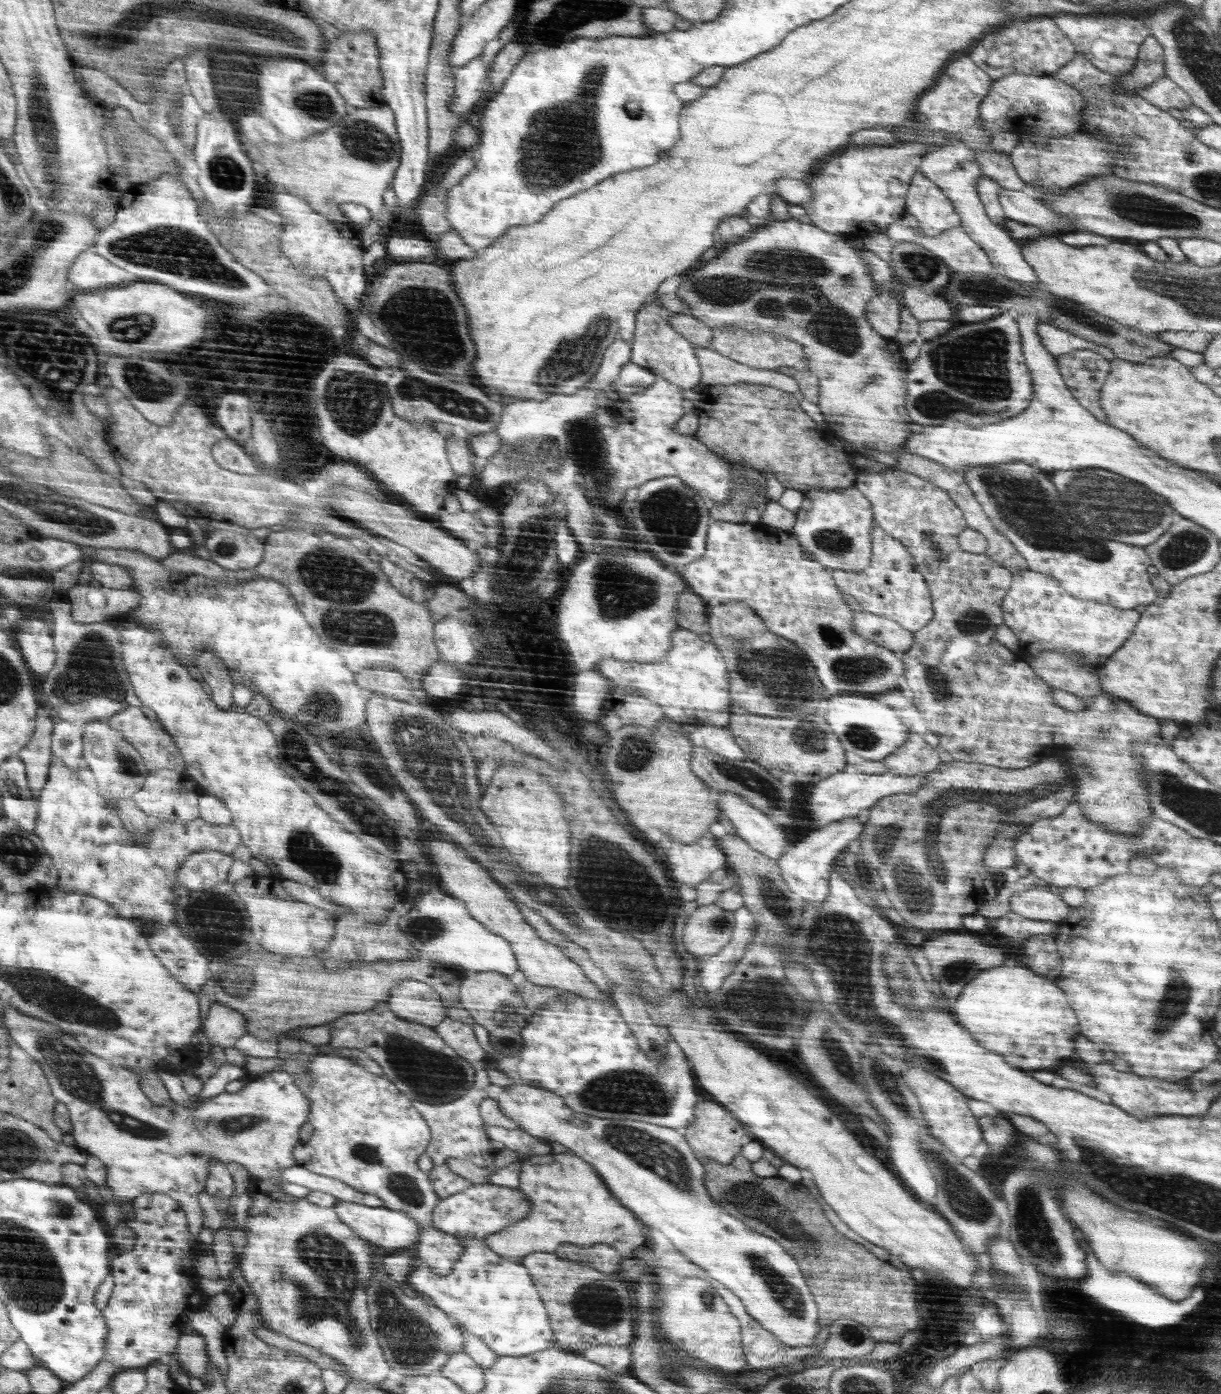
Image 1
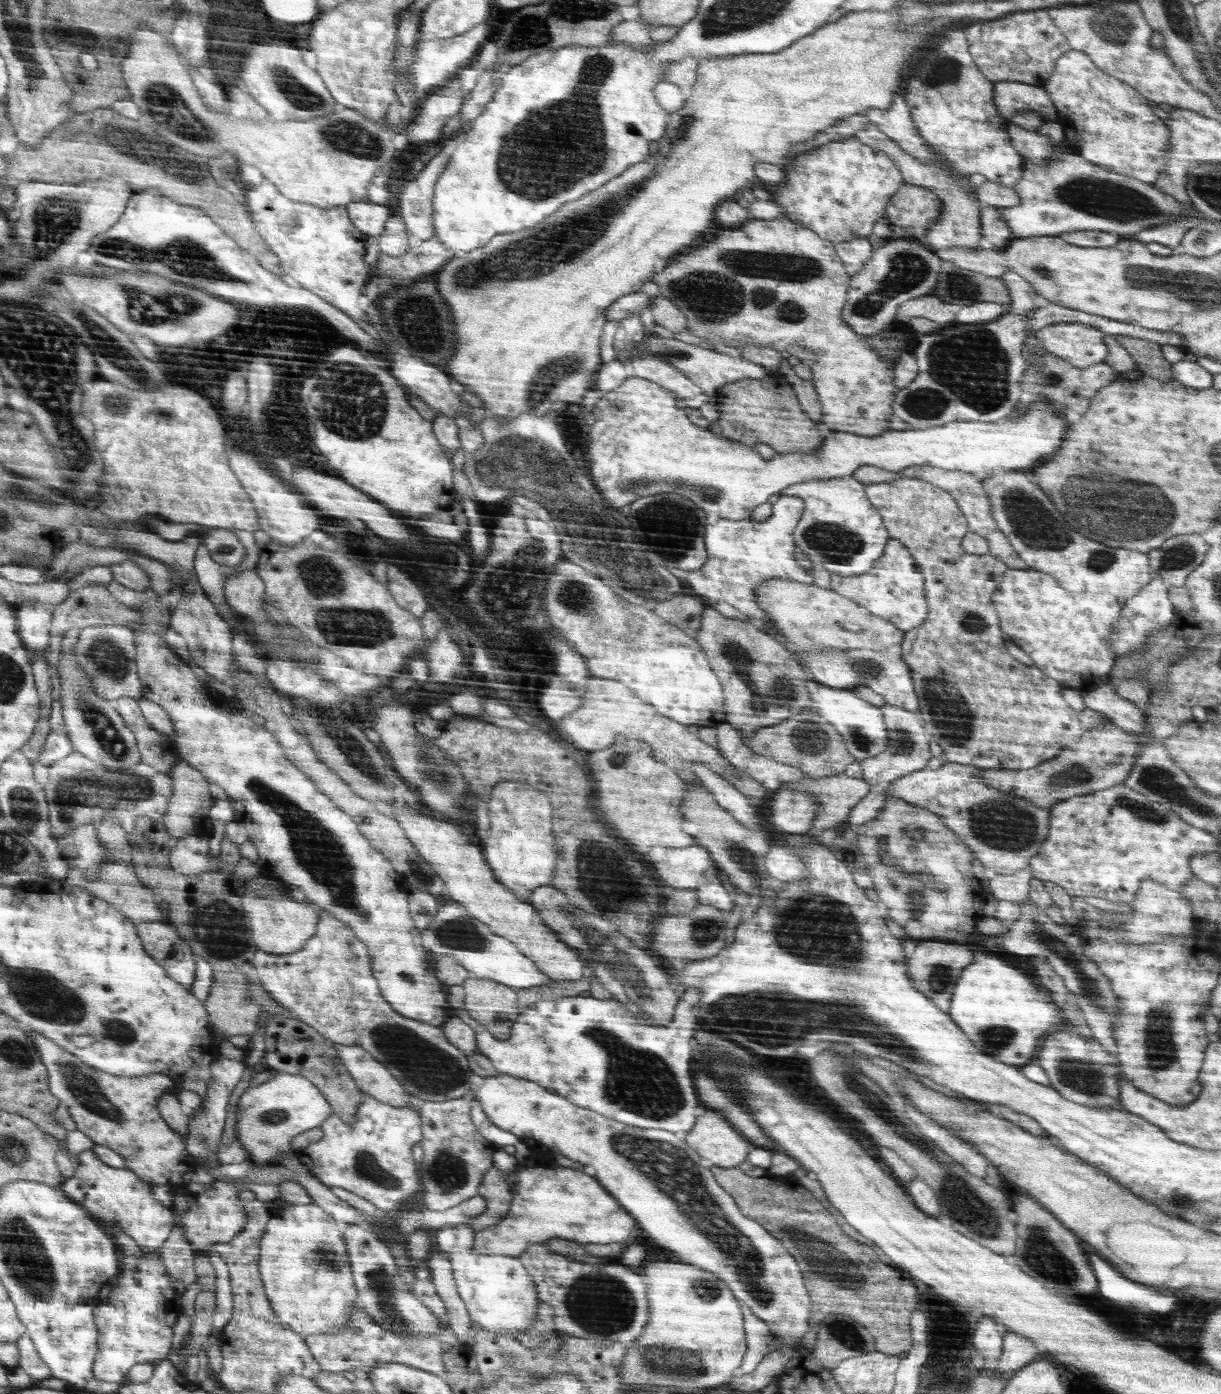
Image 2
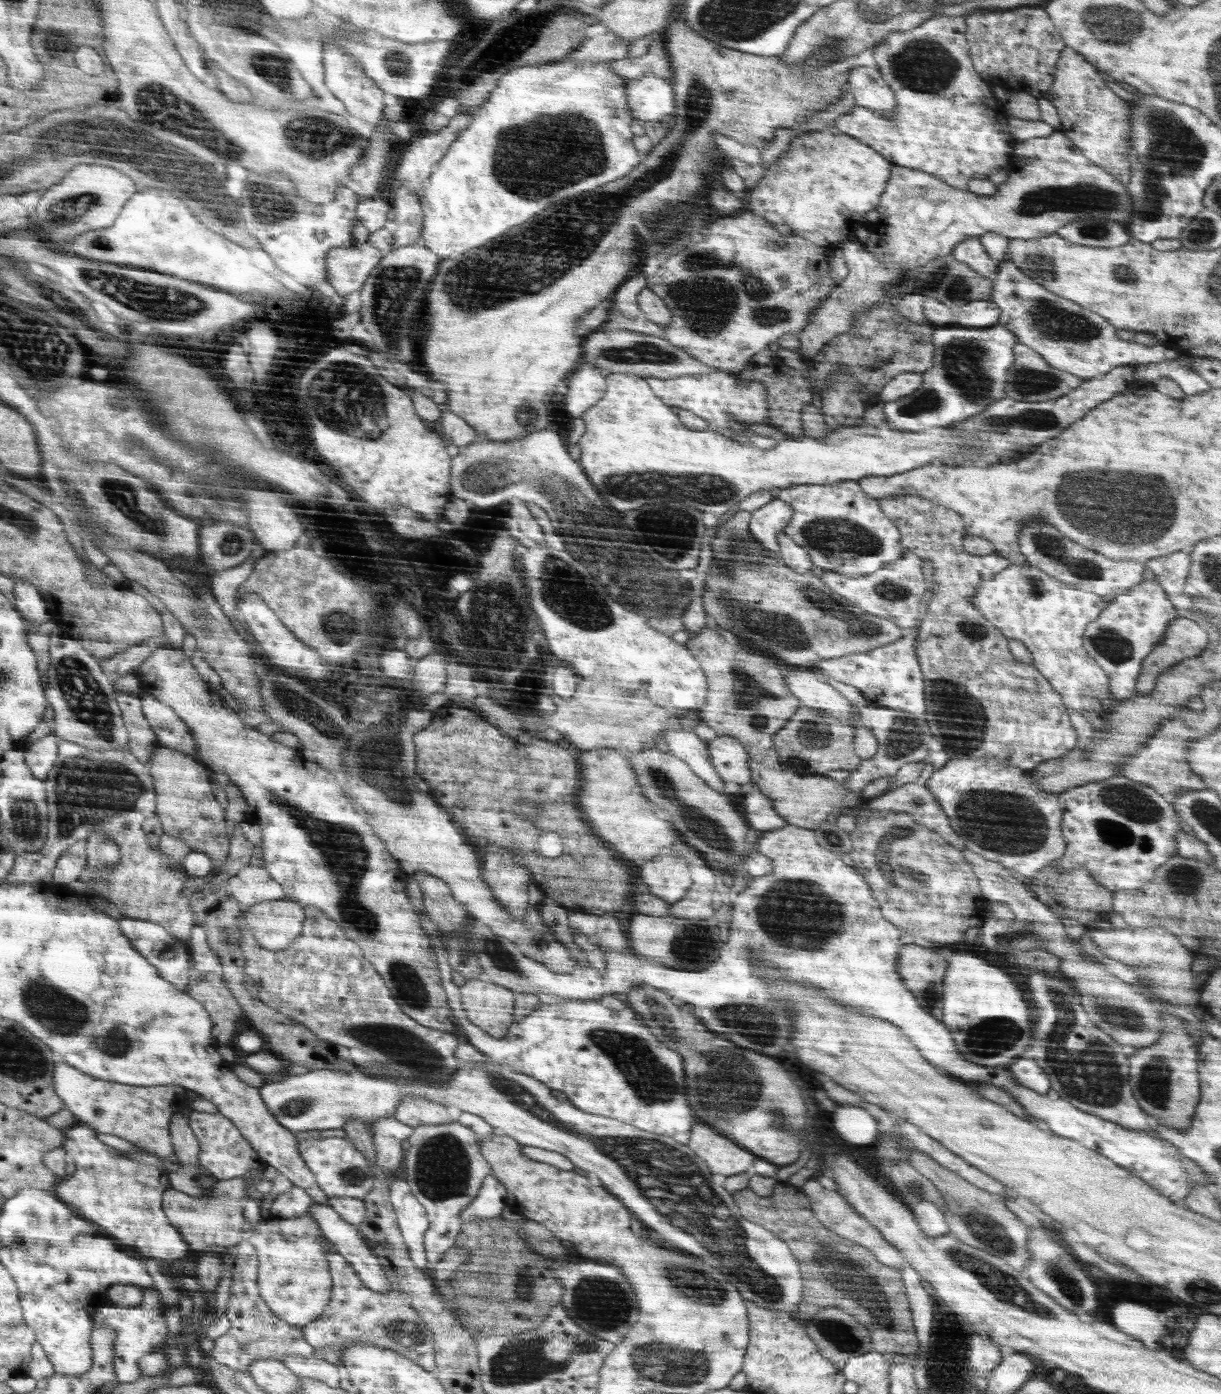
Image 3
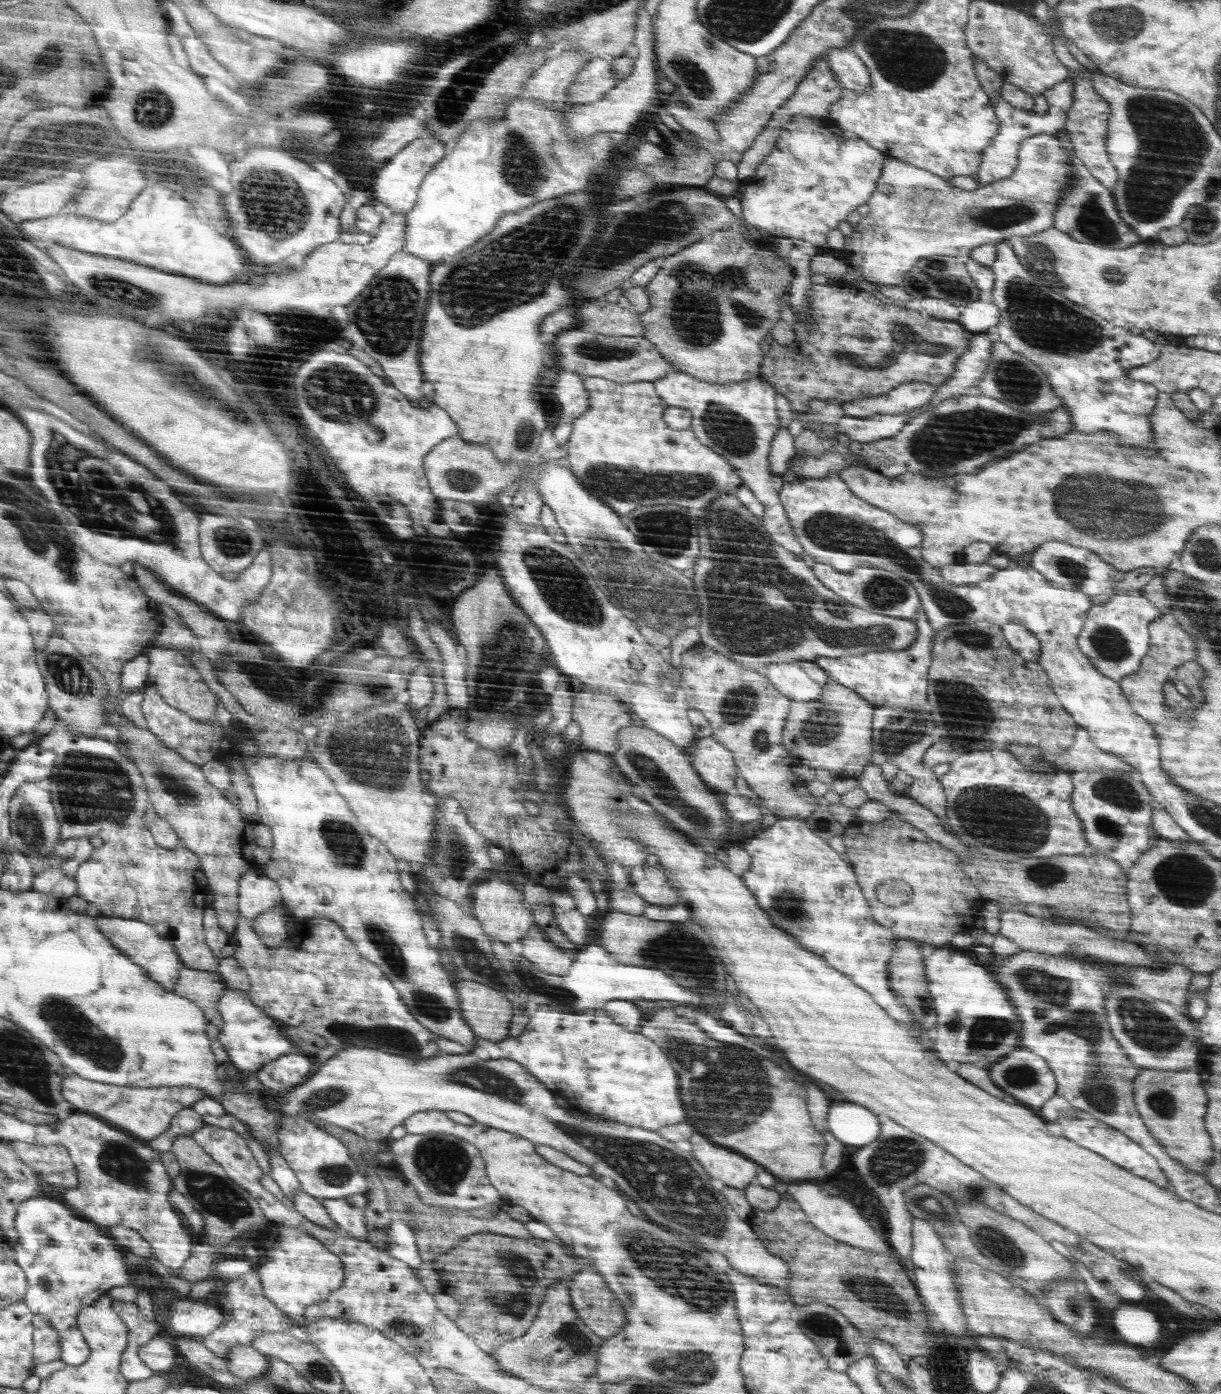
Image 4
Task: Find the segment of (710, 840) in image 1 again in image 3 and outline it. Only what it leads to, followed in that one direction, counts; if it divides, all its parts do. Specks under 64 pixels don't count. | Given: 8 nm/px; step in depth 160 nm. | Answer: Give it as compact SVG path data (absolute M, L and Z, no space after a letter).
M665 850L662 856L655 856L654 860L643 864L641 876L644 884L648 884L650 892L662 900L678 902L692 887L690 867L684 858L670 856Z

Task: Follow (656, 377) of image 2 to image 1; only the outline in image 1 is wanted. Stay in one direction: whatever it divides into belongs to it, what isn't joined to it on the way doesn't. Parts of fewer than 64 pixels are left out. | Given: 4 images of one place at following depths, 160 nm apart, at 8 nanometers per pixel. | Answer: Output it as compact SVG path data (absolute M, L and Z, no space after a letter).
M656 299L645 304L638 311L630 362L651 370L657 376L657 380L658 378L666 379L672 384L681 386L684 390L692 389L701 382L699 358L695 353L695 345L670 326L671 316L673 312L665 309L663 304Z

